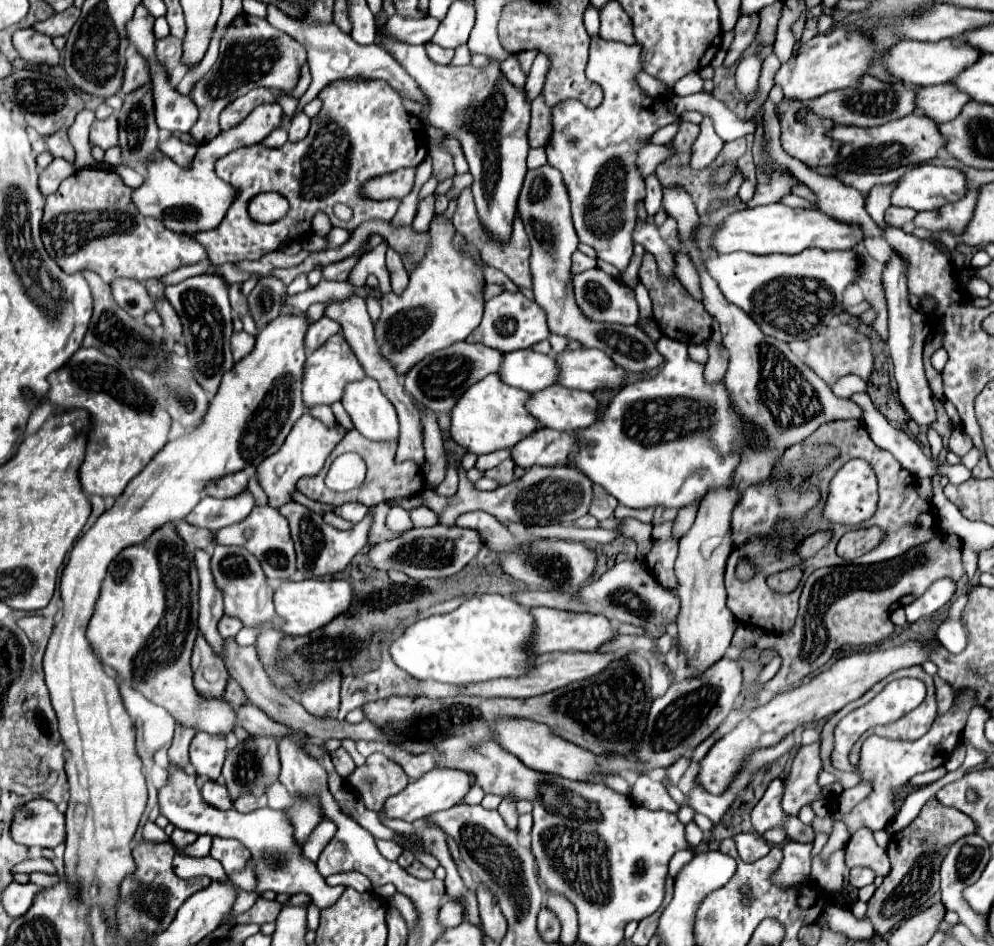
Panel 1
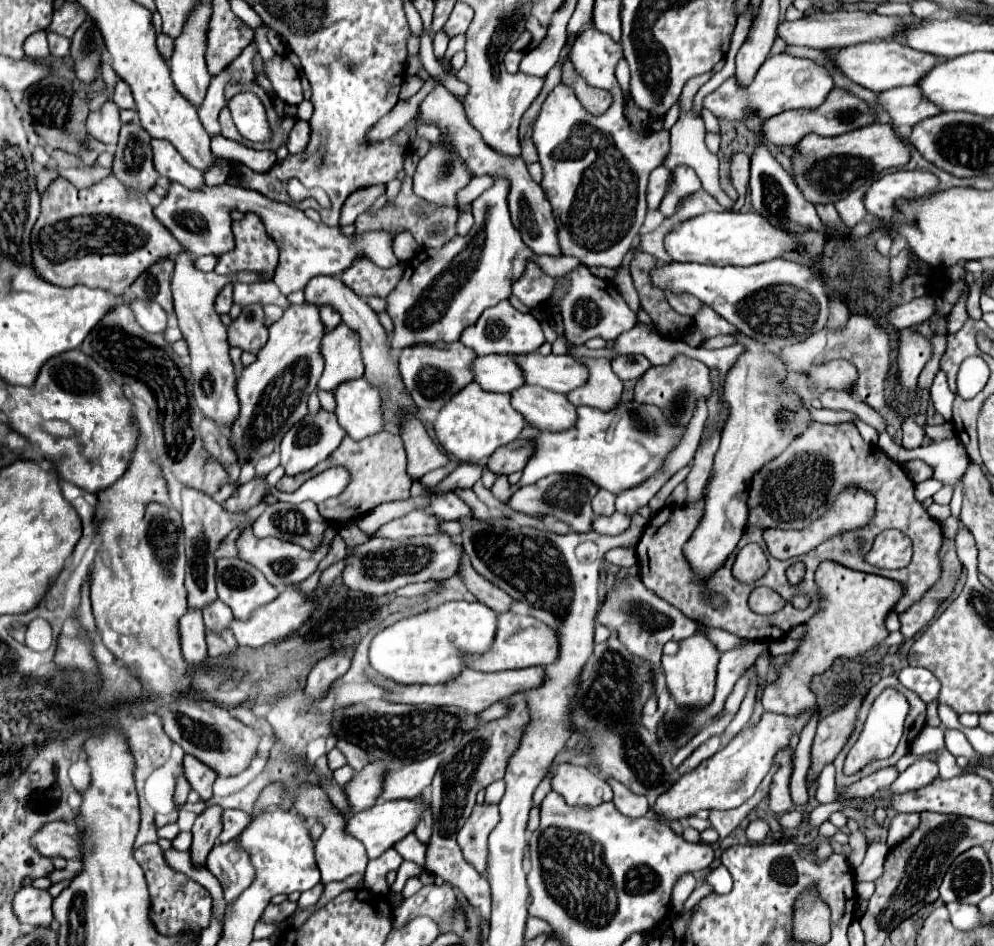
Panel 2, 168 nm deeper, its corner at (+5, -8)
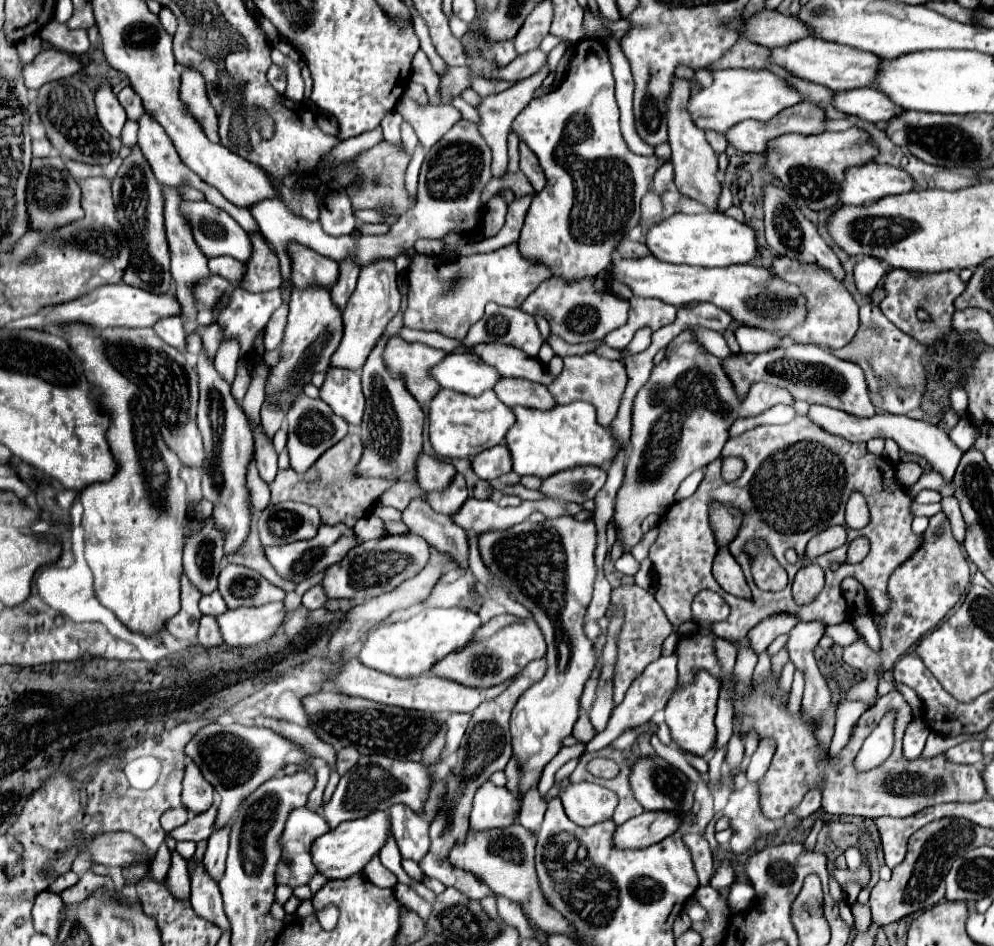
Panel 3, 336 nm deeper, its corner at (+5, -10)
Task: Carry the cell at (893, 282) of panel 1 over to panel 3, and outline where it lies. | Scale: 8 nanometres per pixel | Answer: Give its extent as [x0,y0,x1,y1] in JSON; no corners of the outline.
[949,418,977,452]

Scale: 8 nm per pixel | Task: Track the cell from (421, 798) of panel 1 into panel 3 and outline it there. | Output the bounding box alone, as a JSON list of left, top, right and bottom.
[311,812,389,880]

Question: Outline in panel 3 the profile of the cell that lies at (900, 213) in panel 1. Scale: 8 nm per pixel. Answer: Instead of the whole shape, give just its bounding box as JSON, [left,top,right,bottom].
[855,258,889,296]

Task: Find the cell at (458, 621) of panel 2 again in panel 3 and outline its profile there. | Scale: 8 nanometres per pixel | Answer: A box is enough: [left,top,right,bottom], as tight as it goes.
[359,606,481,678]

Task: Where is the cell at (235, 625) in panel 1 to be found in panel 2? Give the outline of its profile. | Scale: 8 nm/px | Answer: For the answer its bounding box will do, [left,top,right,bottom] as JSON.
[203,600,233,634]

